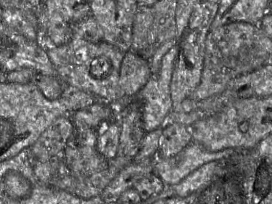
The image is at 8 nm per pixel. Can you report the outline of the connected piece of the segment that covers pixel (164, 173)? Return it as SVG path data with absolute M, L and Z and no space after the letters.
M191 142L181 152L179 152L178 154L176 154L175 156L173 156L171 158L164 158L162 156L157 155L154 158L153 173L158 175L166 186L175 185L175 184L180 183L184 178L186 178L189 174L191 174L193 171L195 171L197 168L201 167L202 165L204 165L208 162L211 162L211 161L215 161L215 160L228 159L231 155L233 155L237 151L249 151L249 150L227 148L227 149L224 149L221 151L209 151L209 150L205 149L202 145L200 145L196 142Z

